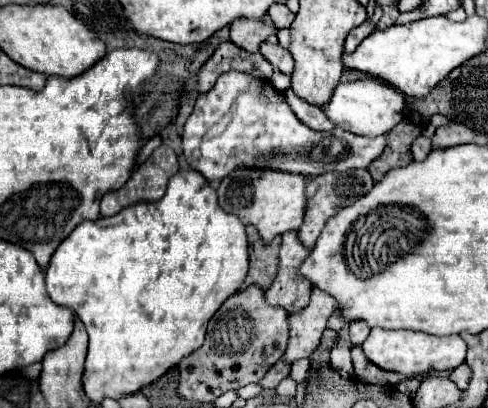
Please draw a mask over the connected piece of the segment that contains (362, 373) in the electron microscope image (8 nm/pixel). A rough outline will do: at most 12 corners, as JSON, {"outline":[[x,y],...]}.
{"outline":[[352,346],[356,376],[368,384],[398,384],[404,376],[374,366]]}

